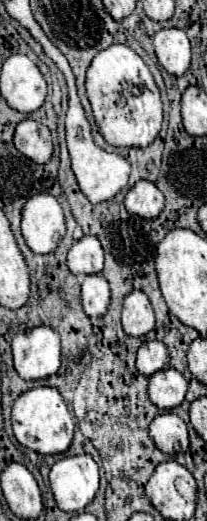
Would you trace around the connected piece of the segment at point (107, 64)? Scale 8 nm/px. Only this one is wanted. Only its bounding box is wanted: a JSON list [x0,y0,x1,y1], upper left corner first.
[86,43,162,147]

